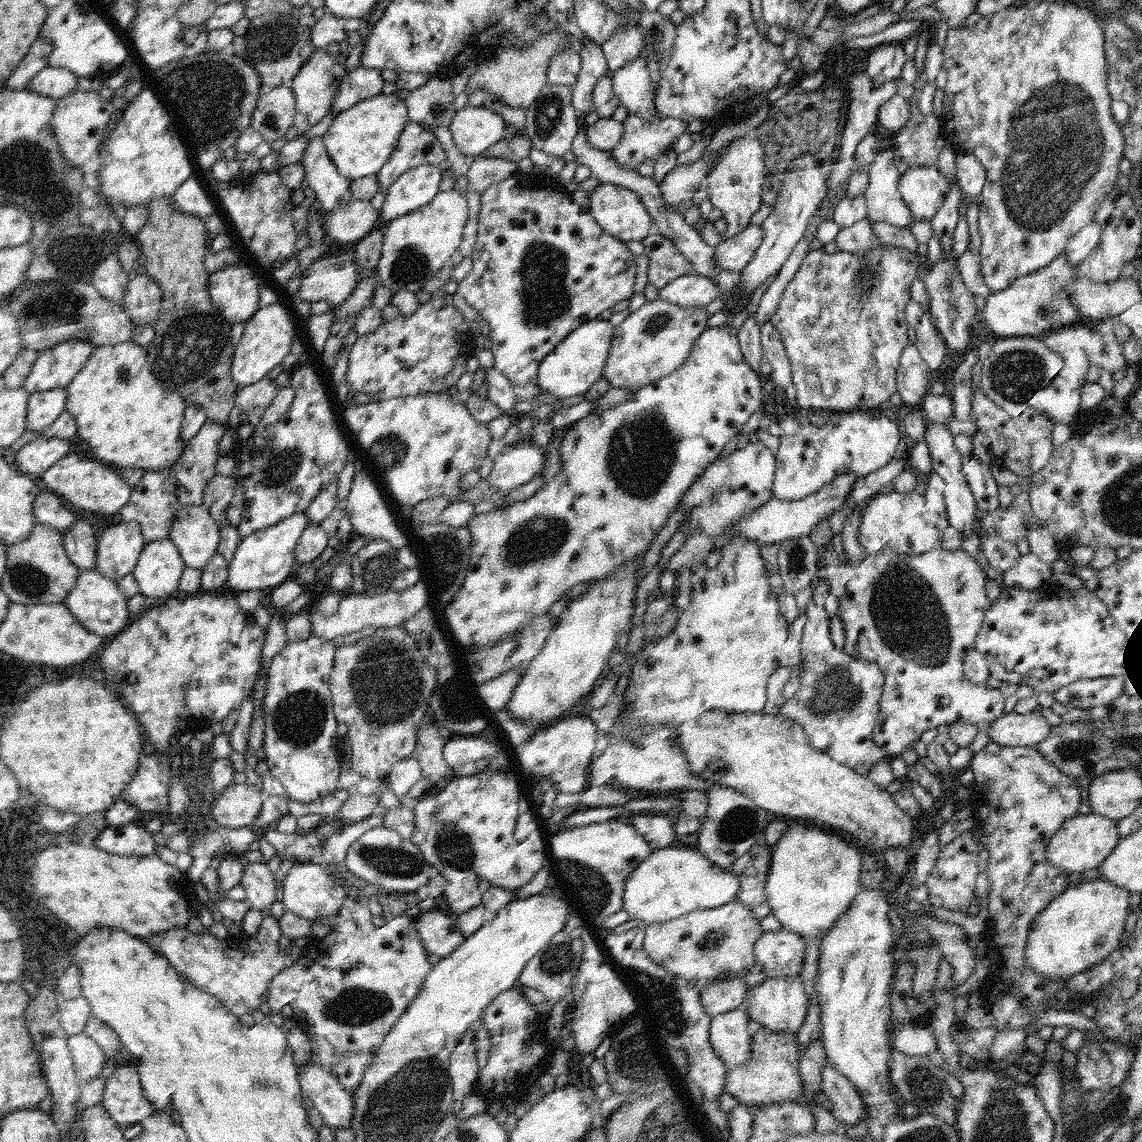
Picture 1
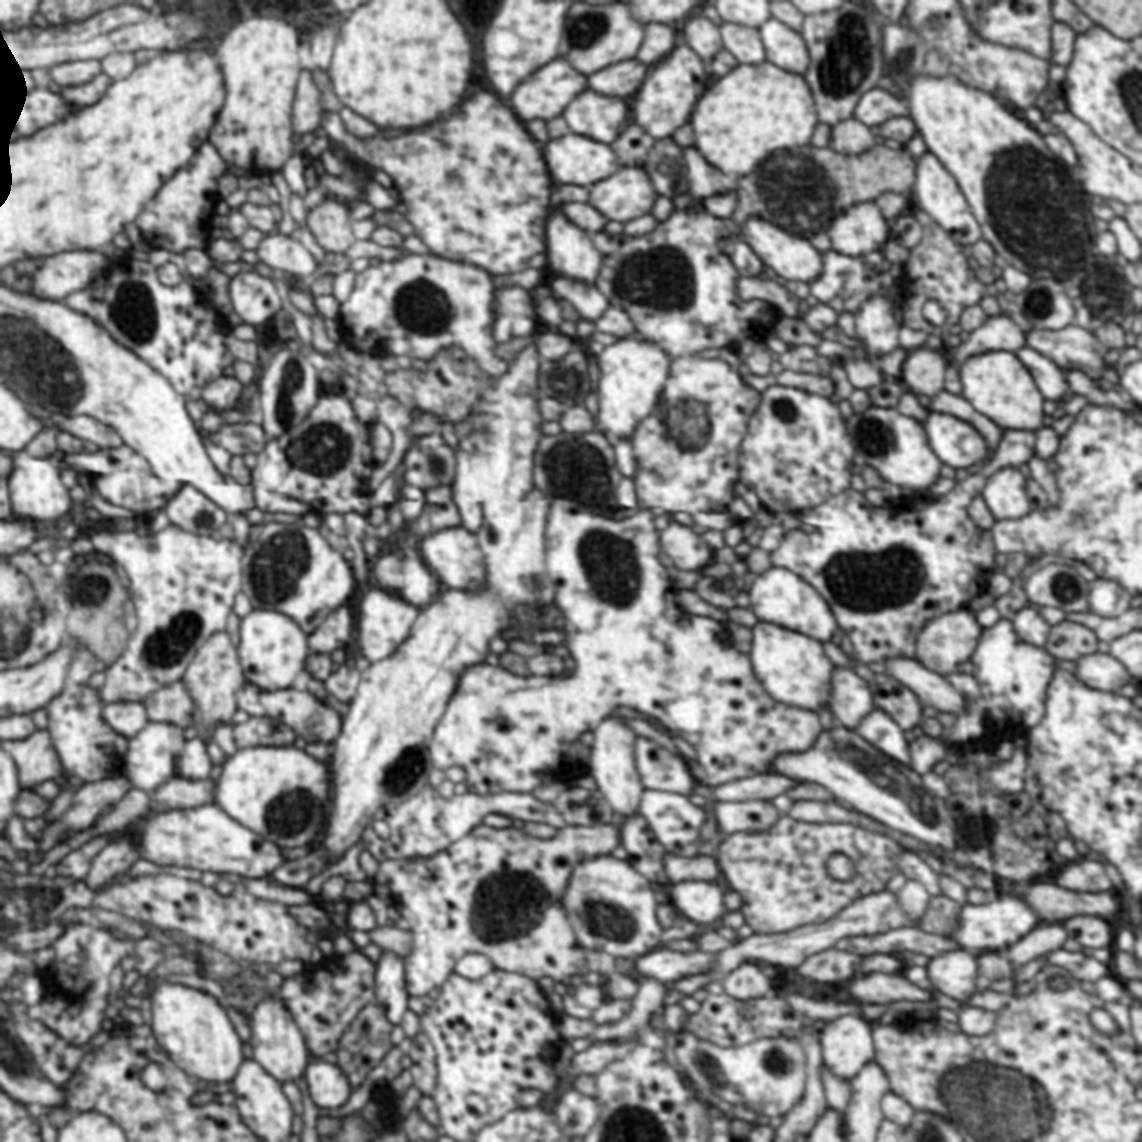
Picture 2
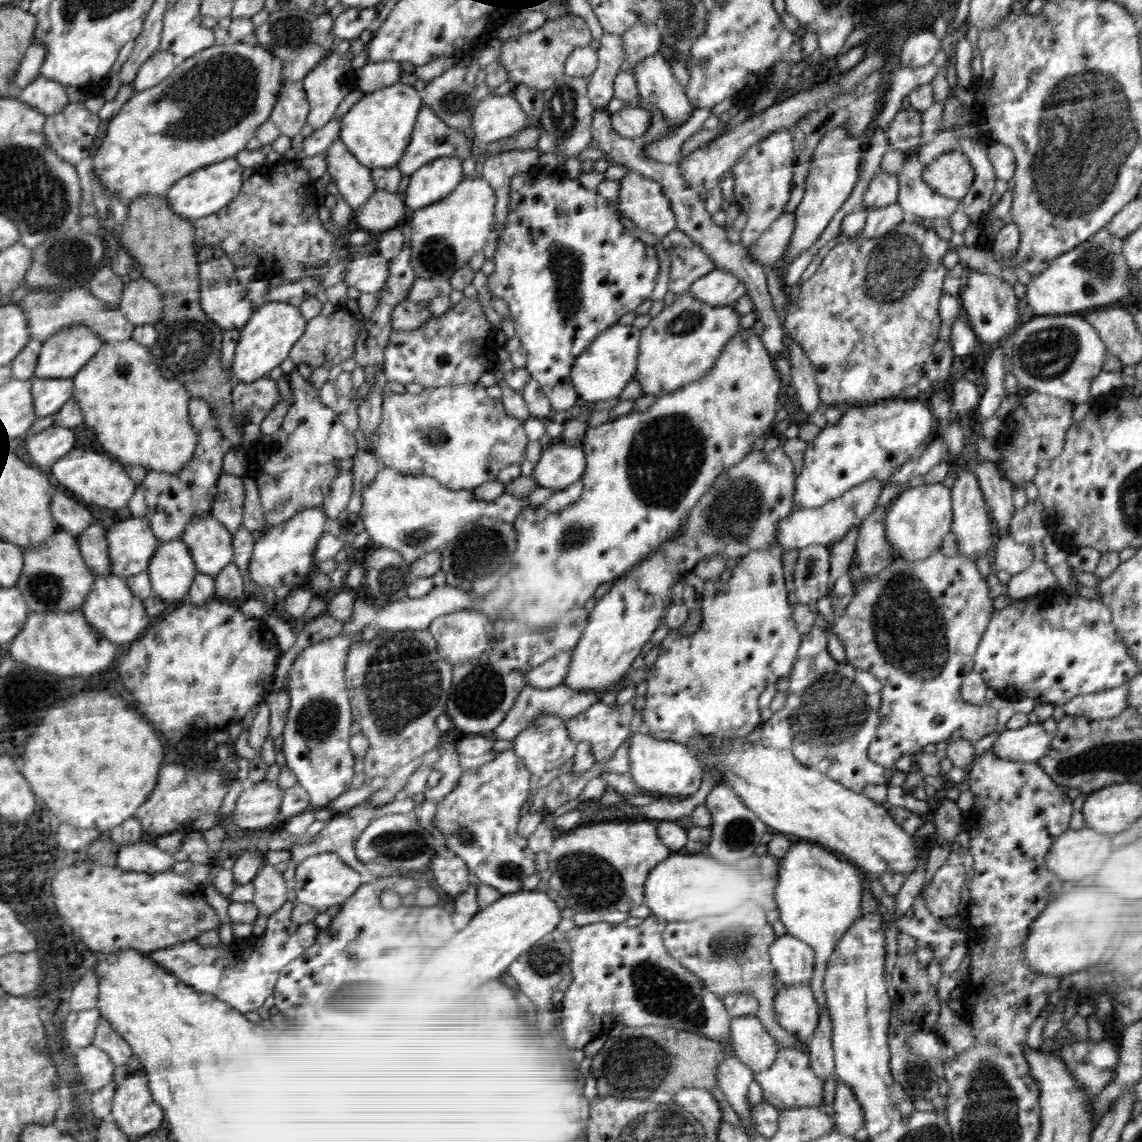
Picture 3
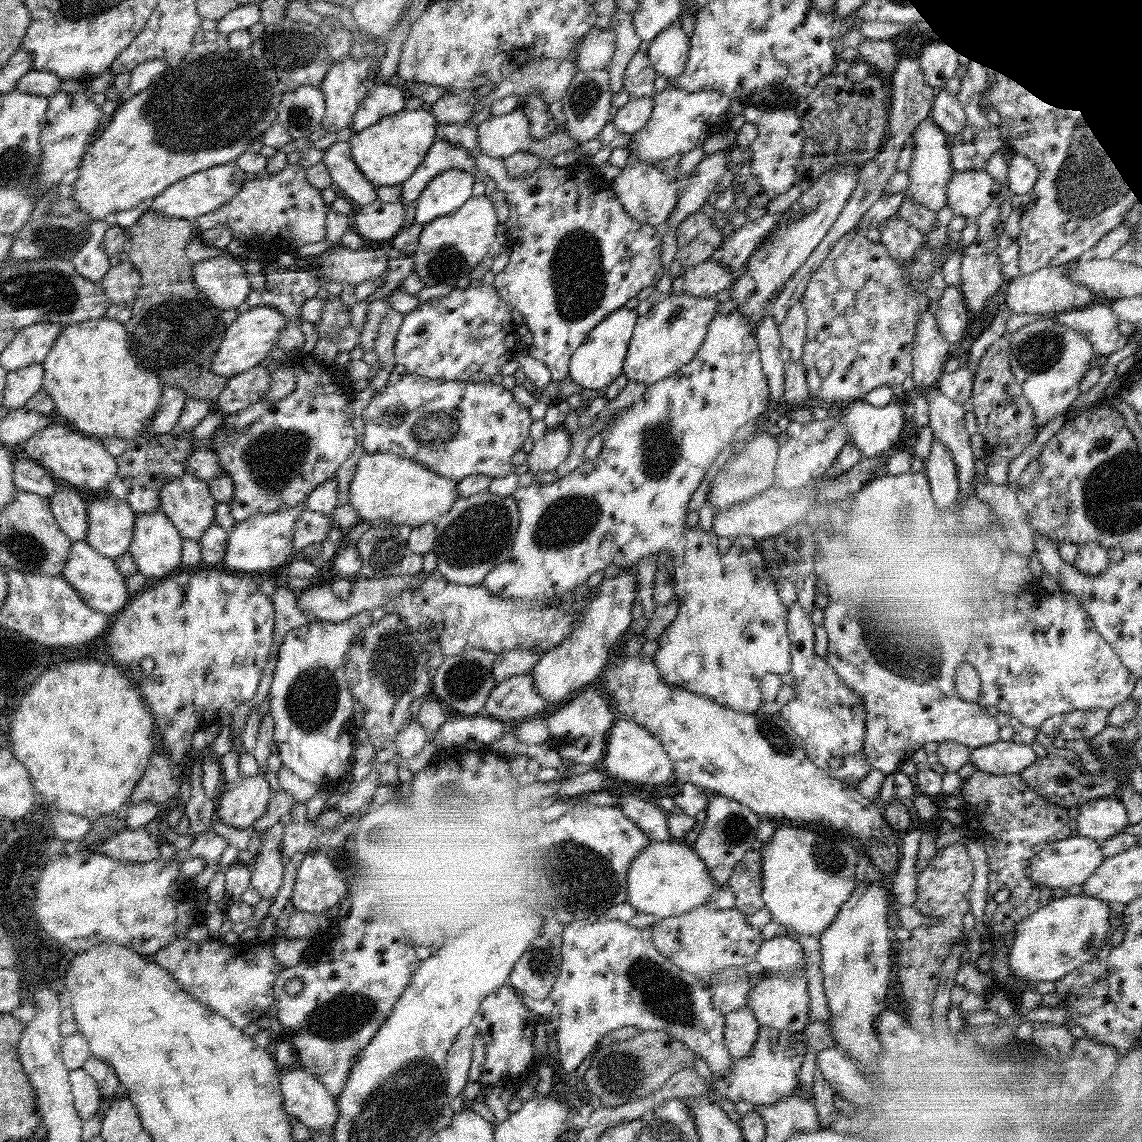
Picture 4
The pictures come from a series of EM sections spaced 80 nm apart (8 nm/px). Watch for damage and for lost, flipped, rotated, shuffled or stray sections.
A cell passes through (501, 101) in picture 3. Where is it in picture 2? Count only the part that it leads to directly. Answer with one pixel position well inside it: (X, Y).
(1004, 494)

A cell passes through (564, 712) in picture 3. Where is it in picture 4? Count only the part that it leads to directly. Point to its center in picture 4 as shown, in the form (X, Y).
(516, 698)

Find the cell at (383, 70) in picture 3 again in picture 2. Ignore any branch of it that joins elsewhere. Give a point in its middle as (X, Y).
(1051, 384)

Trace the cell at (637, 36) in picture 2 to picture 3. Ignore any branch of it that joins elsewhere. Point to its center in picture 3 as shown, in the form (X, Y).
(56, 578)

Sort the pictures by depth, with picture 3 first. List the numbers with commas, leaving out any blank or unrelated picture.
3, 1, 4, 2

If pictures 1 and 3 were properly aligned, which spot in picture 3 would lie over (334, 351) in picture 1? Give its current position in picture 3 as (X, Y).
(369, 337)

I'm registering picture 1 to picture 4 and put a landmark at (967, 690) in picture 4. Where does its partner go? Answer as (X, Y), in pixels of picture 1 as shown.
(974, 667)

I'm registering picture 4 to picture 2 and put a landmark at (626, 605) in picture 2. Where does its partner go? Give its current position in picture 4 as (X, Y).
(599, 508)

